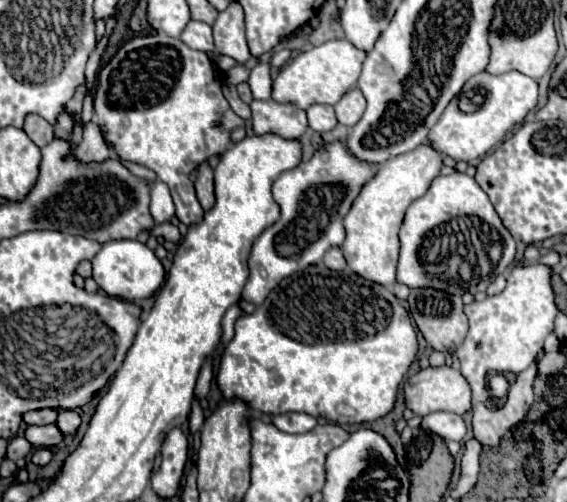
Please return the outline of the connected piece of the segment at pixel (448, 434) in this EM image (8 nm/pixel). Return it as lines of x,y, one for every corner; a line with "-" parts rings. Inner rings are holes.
451,412
427,414
421,420
421,428
441,436
447,443
452,457
458,456
461,450
460,442
463,440
463,436
465,436
465,422
463,422
463,418
459,414
451,414

